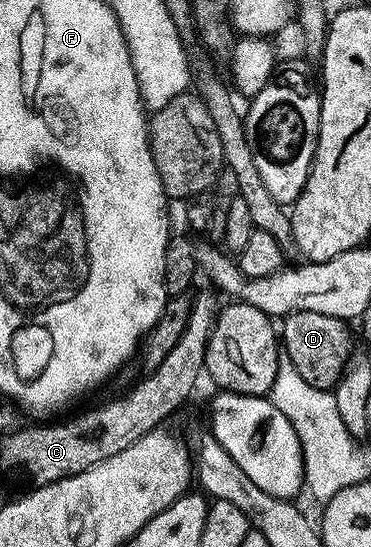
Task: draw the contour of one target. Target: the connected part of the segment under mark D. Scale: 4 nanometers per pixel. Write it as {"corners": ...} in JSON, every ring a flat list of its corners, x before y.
{"corners":[[304,311,285,319,286,327,281,327,280,338,284,343,285,357,290,359,296,371,310,385,317,389,333,391,342,379,351,359,350,330,345,321]]}

